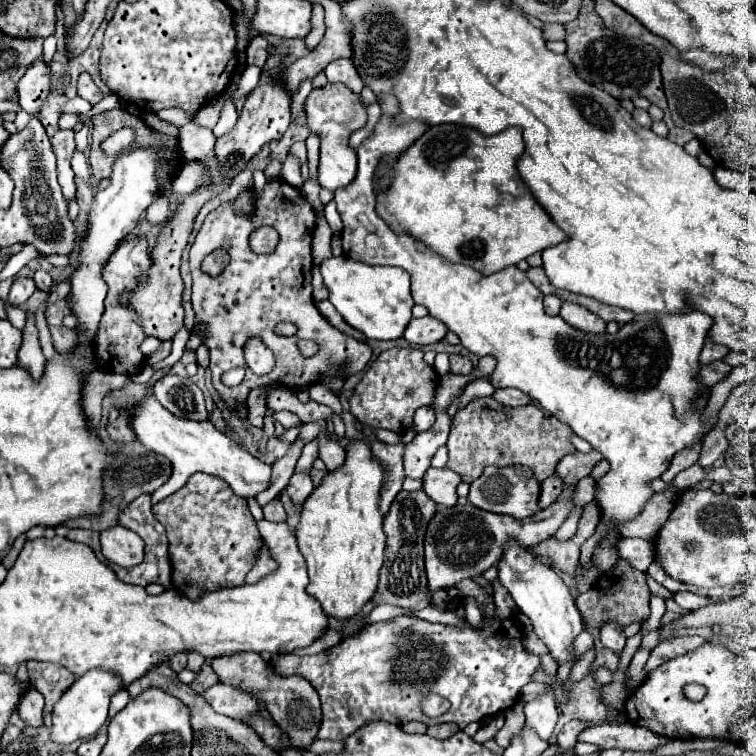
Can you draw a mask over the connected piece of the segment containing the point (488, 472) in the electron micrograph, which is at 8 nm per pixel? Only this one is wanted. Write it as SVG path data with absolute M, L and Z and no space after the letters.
M486 467L484 473L470 485L468 493L468 501L472 505L492 513L512 515L516 519L526 519L542 511L538 505L538 497L540 497L540 481L528 467Z

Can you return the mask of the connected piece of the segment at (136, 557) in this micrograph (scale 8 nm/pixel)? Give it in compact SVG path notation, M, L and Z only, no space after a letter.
M112 527L100 533L104 557L120 567L134 567L144 561L144 541L124 527Z

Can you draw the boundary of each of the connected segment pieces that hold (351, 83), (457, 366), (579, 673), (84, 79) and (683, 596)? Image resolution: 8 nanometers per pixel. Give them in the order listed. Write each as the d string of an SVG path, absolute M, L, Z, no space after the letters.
M332 61L330 67L326 67L326 77L330 83L344 83L356 95L362 93L364 83L358 77L358 71L354 69L352 61Z
M450 355L450 365L452 365L452 371L460 373L460 375L468 375L472 371L470 359L462 357L462 355Z
M592 647L584 656L573 666L570 672L571 683L581 681L587 675L590 666L595 658L594 647Z
M80 73L78 77L78 95L90 103L98 103L104 99L104 95L100 93L100 89L94 85L90 73Z
M676 593L674 595L674 601L686 609L686 611L696 611L696 609L702 609L702 607L708 607L714 603L714 599L710 597L700 597L700 595L694 595L694 593Z

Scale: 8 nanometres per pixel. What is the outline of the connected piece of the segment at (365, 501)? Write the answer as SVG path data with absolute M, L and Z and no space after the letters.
M352 441L346 447L346 463L344 467L328 473L320 487L312 491L306 499L300 521L296 525L296 539L300 553L308 565L310 583L306 593L312 595L322 611L328 617L338 621L348 621L356 617L362 607L374 597L378 587L378 571L384 561L384 529L382 529L382 513L378 509L380 503L380 485L382 485L382 467L372 459L372 451L364 441Z

